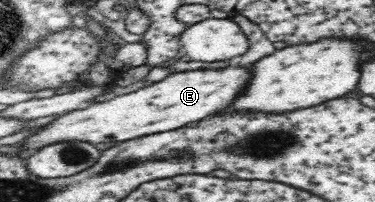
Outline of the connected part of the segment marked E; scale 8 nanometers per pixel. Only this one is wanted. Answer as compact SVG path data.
M232 64L229 67L212 70L198 69L175 72L159 82L113 97L103 102L90 103L88 107L70 111L53 119L16 144L16 150L42 149L56 143L90 143L96 146L109 141L128 141L184 127L186 123L200 121L228 107L238 93L244 91L250 81L250 68Z

